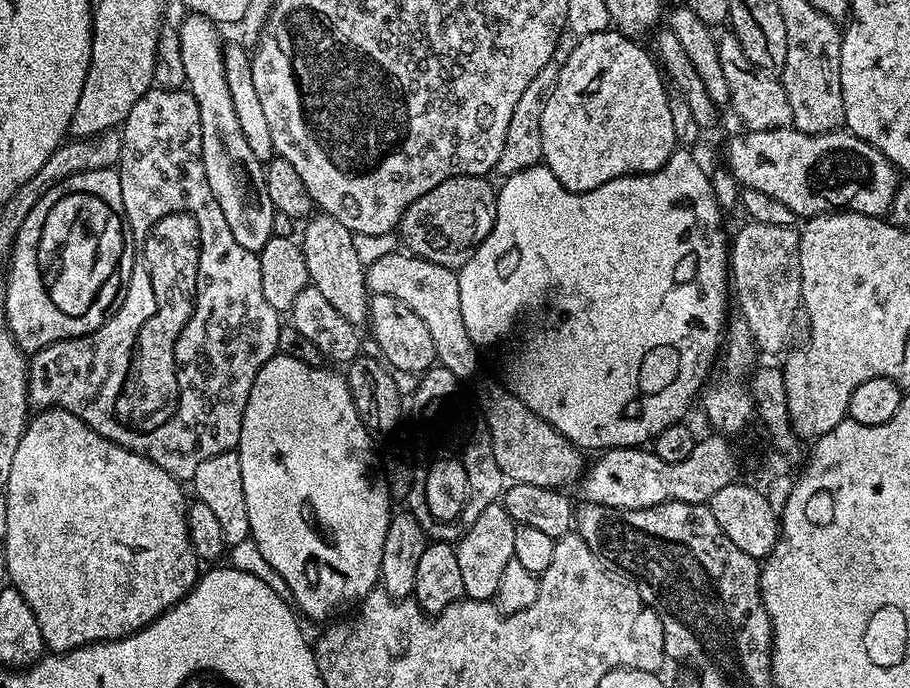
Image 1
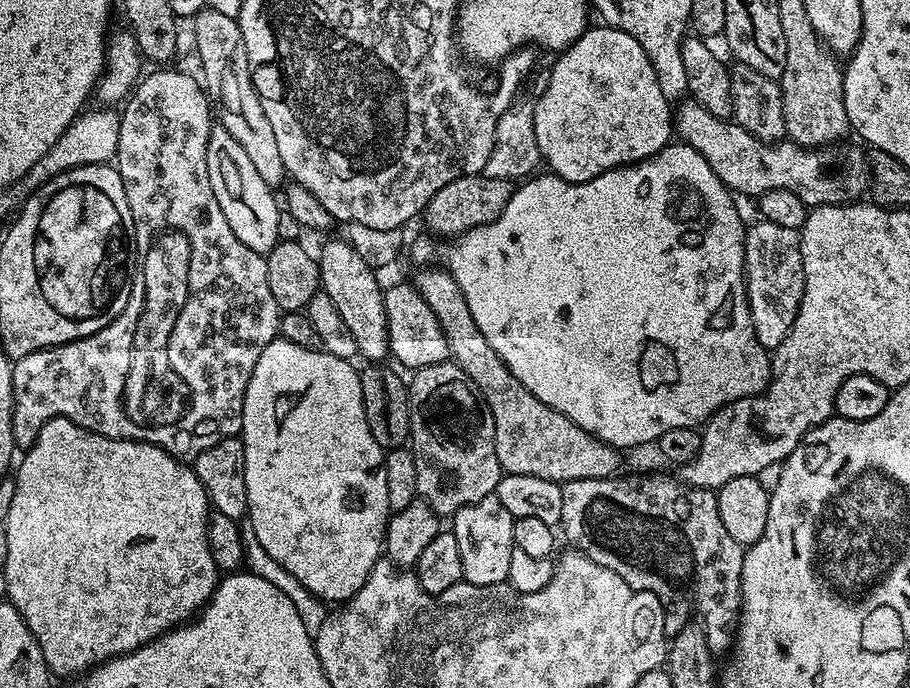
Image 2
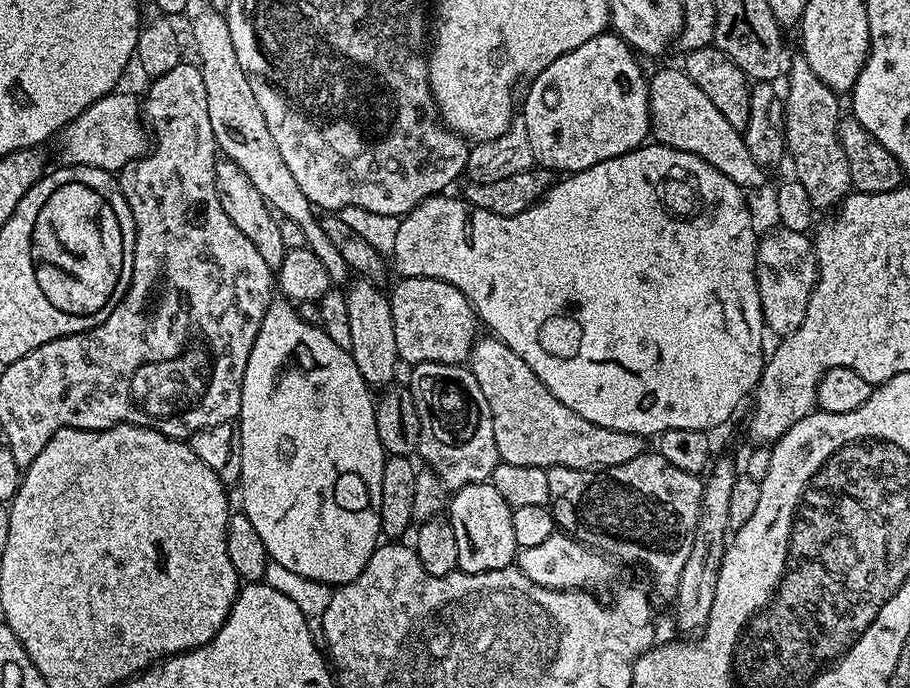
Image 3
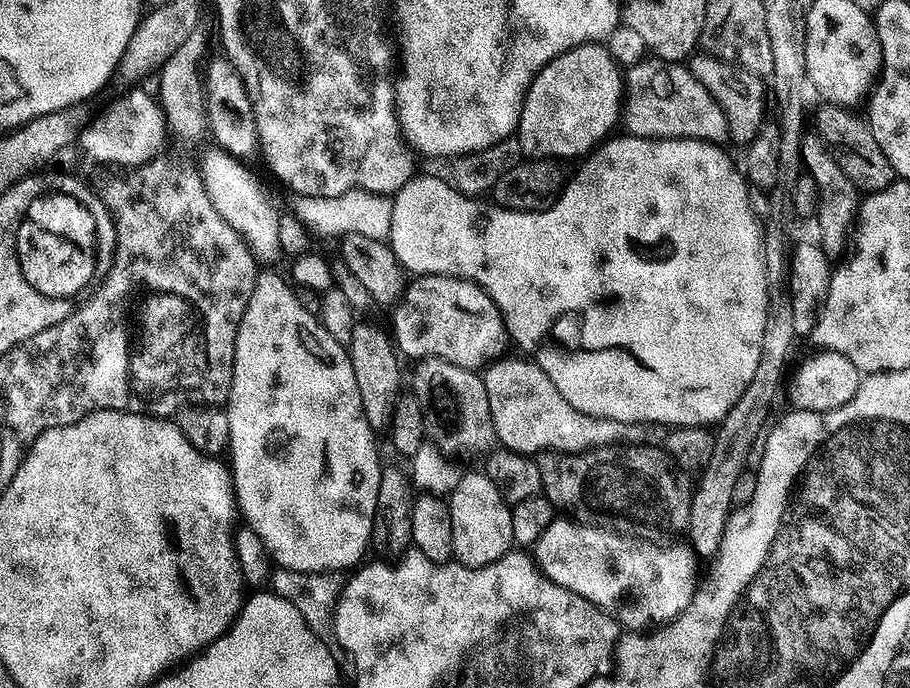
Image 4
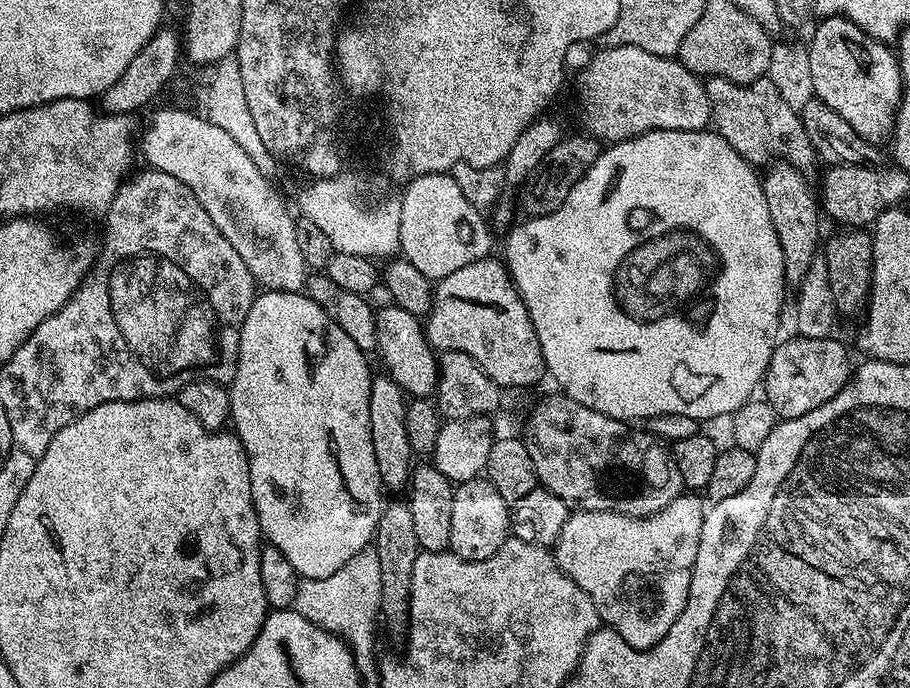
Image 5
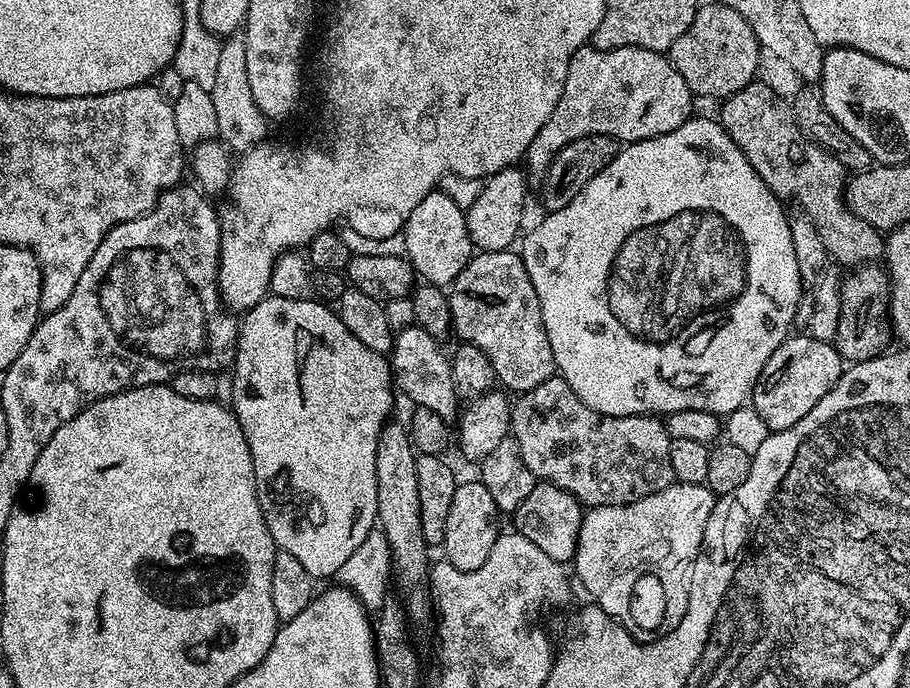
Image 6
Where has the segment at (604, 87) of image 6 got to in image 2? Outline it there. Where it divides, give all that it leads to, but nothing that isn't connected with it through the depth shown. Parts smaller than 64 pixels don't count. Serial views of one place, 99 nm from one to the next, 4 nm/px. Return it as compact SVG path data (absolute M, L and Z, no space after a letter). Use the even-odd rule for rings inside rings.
M688 98L675 109L674 112L674 132L683 143L689 144L718 174L720 181L725 184L733 193L745 192L752 198L758 198L766 190L790 190L802 198L806 206L817 204L847 204L861 199L860 196L870 188L870 173L868 170L868 158L865 149L859 143L848 144L849 142L837 142L826 144L822 148L804 148L801 144L791 142L768 143L759 140L754 134L748 133L738 123L731 119L723 120L710 110L706 110L695 100Z

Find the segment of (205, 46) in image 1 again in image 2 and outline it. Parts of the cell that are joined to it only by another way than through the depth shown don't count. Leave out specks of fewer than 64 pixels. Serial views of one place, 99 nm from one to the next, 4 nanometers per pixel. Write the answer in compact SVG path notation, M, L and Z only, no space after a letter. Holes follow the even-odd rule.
M221 124L213 125L207 142L207 169L210 186L226 217L226 222L244 246L263 256L279 243L282 212L275 191L258 173L242 145ZM276 195L276 198L275 196Z

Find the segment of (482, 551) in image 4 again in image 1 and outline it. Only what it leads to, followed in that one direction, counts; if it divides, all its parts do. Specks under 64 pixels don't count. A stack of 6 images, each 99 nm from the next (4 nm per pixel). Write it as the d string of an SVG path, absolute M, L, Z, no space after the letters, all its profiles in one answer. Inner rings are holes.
M497 502L486 506L478 518L469 524L464 535L455 545L458 554L458 567L462 574L464 596L470 600L492 600L498 586L502 582L502 570L506 570L506 562L510 562L514 554L514 534L518 525L510 518L503 503Z

